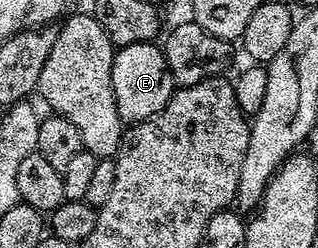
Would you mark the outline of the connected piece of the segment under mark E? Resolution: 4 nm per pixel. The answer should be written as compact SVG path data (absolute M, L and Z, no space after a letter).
M154 42L117 49L112 62L112 90L116 94L116 110L127 125L151 120L156 113L164 110L176 90L165 51Z

